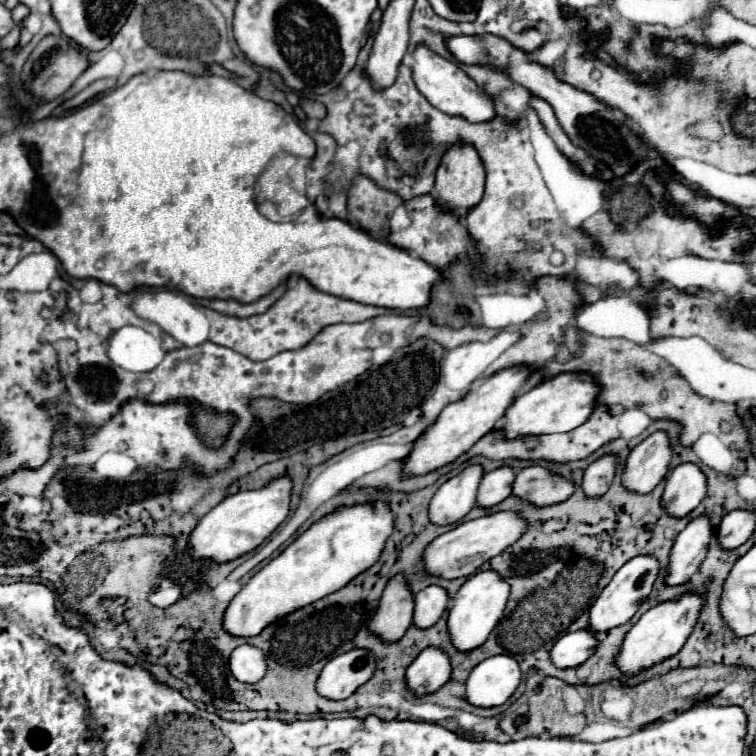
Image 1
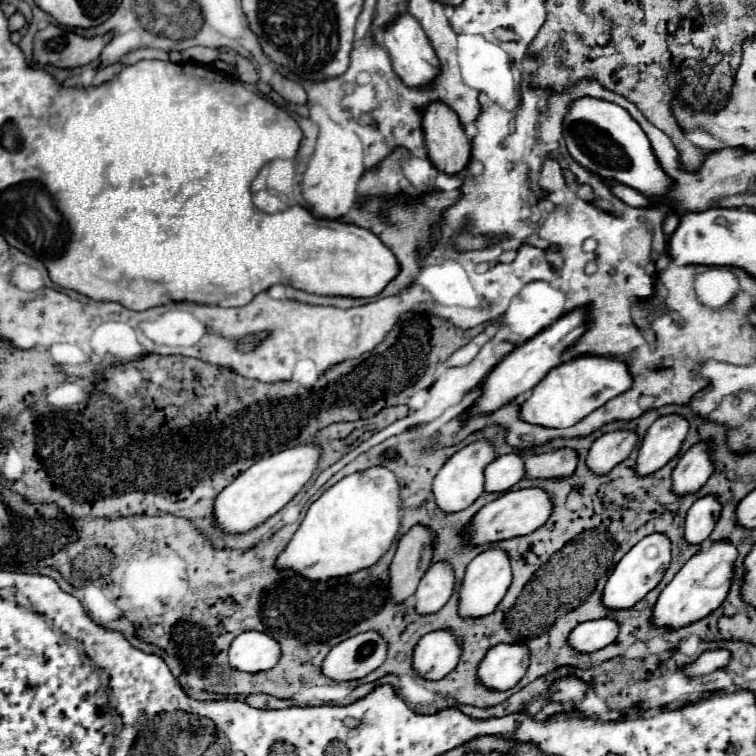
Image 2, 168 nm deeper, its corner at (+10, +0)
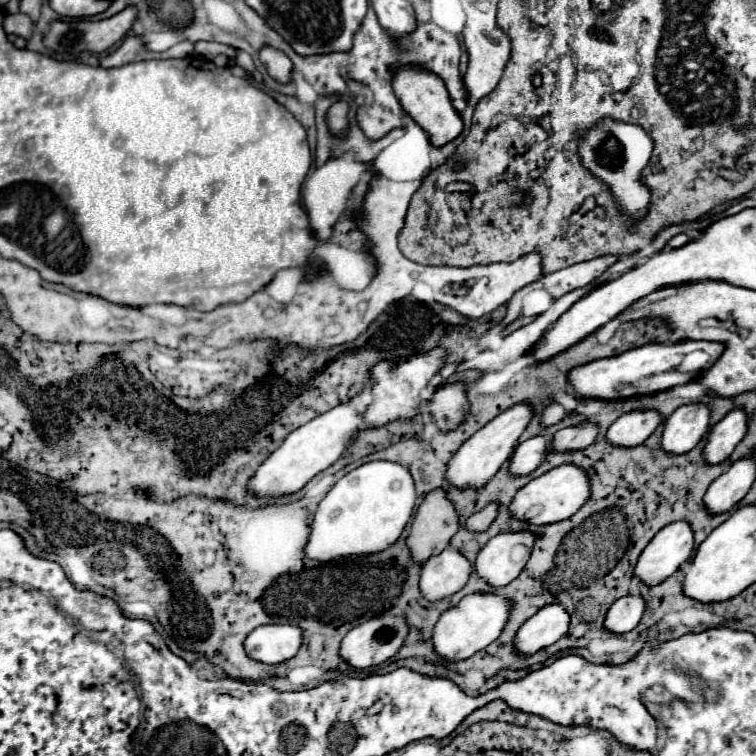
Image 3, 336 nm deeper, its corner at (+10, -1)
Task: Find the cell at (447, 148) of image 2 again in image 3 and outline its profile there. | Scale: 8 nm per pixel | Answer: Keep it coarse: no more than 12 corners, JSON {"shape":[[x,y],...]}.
{"shape":[[394,72],[404,112],[440,148],[464,130],[444,82]]}

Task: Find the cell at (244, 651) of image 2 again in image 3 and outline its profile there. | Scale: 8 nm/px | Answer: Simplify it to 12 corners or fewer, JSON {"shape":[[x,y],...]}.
{"shape":[[254,628],[246,654],[262,664],[282,664],[300,648],[300,628]]}

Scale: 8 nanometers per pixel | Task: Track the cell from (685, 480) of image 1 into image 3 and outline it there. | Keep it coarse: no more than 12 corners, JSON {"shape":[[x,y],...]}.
{"shape":[[732,410],[706,434],[702,460],[728,460],[748,416]]}

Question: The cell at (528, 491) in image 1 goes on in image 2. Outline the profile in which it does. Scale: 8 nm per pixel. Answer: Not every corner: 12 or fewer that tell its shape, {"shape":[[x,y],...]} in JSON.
{"shape":[[570,447],[526,457],[526,477],[568,477],[578,453]]}

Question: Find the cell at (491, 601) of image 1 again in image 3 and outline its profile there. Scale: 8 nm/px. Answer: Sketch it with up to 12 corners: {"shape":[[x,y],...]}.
{"shape":[[498,534],[474,570],[490,586],[510,584],[528,562],[534,536]]}

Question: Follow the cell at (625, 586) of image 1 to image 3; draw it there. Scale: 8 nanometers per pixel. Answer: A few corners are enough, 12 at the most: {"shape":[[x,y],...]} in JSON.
{"shape":[[668,524],[642,550],[632,576],[656,586],[688,560],[688,524]]}

